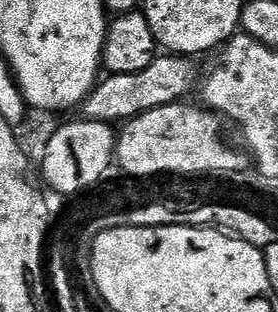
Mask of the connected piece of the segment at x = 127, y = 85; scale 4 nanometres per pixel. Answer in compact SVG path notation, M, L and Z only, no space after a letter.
M161 54L151 62L151 66L147 66L147 70L139 70L139 74L106 75L80 105L80 115L86 120L117 126L134 120L147 110L184 101L188 97L185 95L199 84L199 72L197 76L197 68L193 64L196 63L187 56Z

